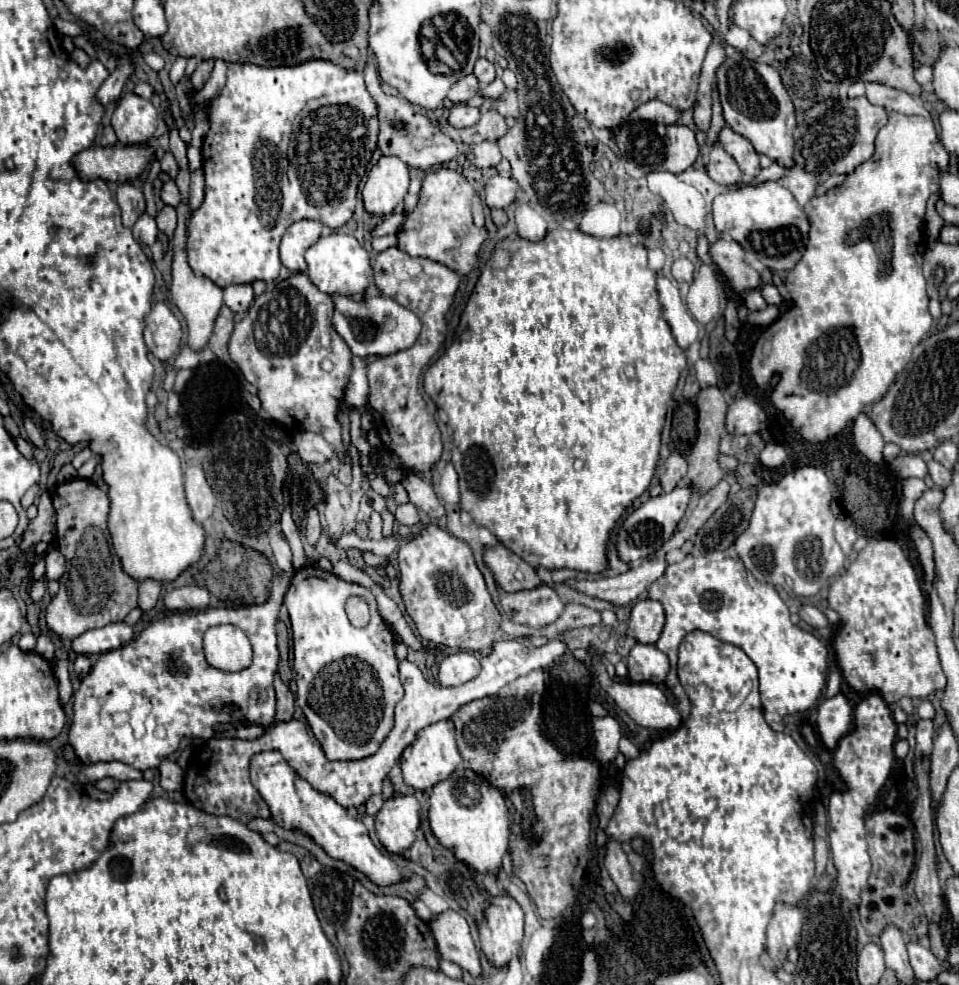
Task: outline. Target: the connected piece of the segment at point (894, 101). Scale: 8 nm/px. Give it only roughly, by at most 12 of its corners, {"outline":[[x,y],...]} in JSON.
{"outline":[[867,84],[873,104],[895,112],[931,118],[917,96],[883,86]]}

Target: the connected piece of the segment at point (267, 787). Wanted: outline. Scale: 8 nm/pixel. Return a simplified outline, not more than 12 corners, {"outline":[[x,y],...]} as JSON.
{"outline":[[279,752],[251,758],[251,784],[285,830],[375,884],[399,882],[361,820]]}

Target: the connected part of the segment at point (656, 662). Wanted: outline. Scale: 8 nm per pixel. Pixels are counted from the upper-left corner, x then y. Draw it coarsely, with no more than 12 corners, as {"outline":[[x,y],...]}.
{"outline":[[637,642],[627,668],[633,682],[661,684],[669,658]]}

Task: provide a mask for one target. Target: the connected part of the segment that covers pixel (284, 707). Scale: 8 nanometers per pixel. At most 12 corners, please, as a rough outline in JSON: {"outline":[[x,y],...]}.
{"outline":[[275,676],[275,722],[294,717],[295,698],[289,686]]}

